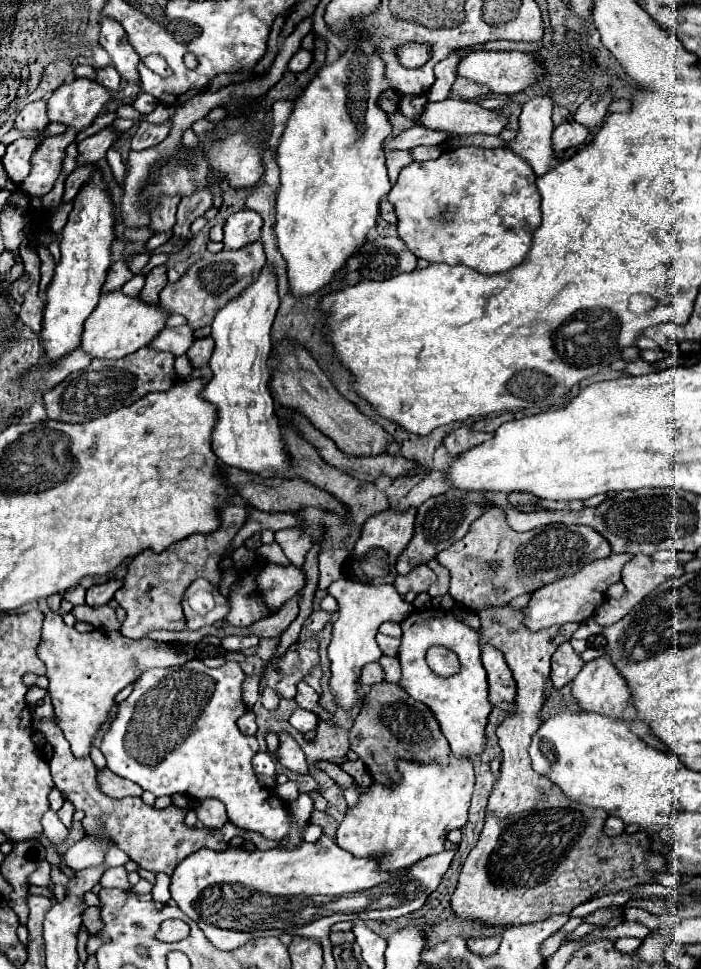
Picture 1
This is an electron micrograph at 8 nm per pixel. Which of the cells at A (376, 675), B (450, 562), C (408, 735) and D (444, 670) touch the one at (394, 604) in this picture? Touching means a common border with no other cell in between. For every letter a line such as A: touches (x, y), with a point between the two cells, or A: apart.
A: touches (361, 674)
B: apart
C: touches (363, 704)
D: apart

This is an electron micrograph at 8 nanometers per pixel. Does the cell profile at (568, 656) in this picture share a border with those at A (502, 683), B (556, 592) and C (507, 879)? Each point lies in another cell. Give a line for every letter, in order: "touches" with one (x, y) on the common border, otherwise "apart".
A: apart
B: apart
C: touches (550, 677)

